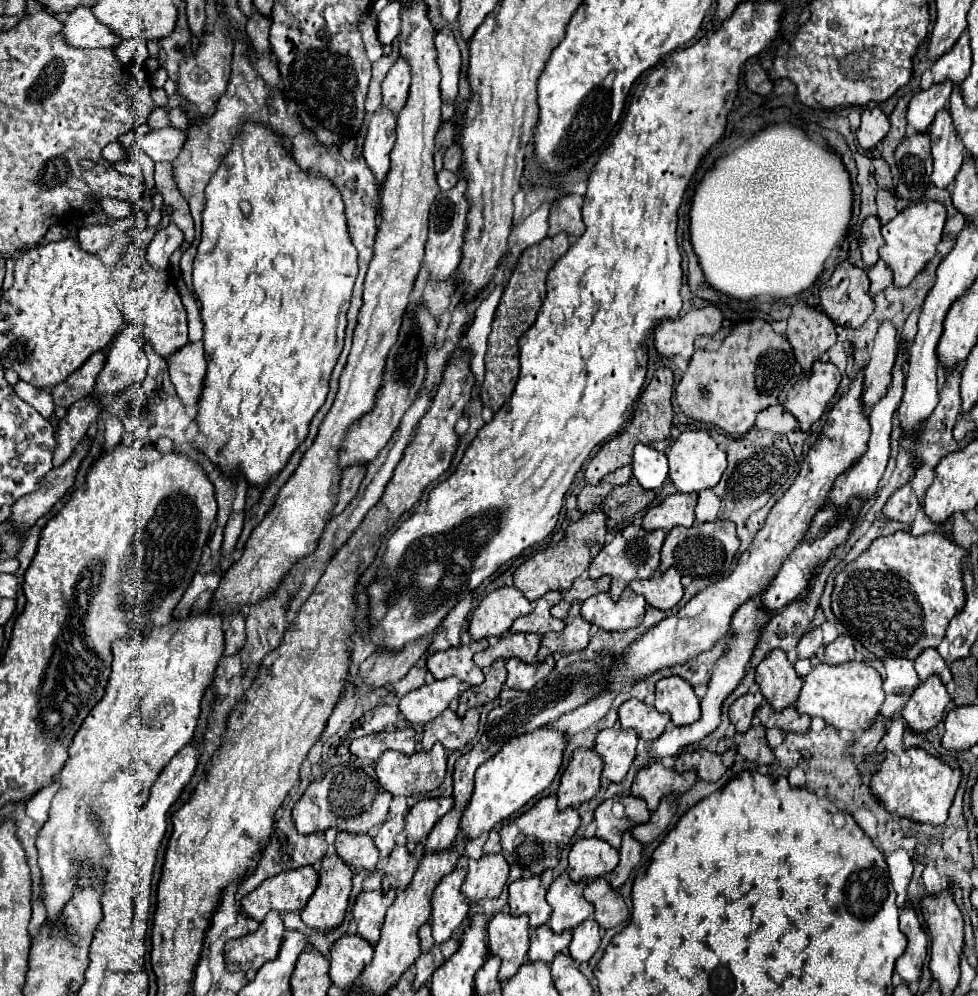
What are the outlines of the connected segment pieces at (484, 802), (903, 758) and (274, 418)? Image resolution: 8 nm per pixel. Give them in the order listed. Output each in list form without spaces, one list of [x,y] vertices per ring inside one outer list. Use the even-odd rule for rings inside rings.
[[[545,726],[537,732],[513,738],[497,752],[497,756],[493,756],[493,760],[481,764],[481,768],[475,772],[475,792],[461,816],[461,834],[471,840],[491,832],[495,824],[503,822],[539,792],[547,790],[563,762],[565,742],[567,740],[561,732]]]
[[[907,748],[901,756],[885,750],[883,762],[871,774],[869,788],[873,796],[885,806],[887,812],[911,818],[919,824],[941,826],[947,820],[947,812],[951,808],[959,782],[961,782],[959,768],[949,768],[935,756],[927,754],[923,748]]]
[[[245,124],[241,130],[241,136],[233,142],[231,152],[221,162],[219,170],[213,176],[213,182],[205,188],[207,206],[203,212],[203,232],[199,242],[199,252],[193,266],[193,286],[195,294],[201,302],[201,322],[205,326],[203,332],[203,344],[205,344],[205,356],[207,356],[207,376],[203,382],[201,398],[197,402],[197,418],[195,424],[199,428],[193,448],[207,456],[225,476],[241,476],[247,480],[249,486],[263,488],[271,482],[273,476],[277,476],[293,456],[293,452],[307,440],[309,436],[309,424],[317,410],[325,404],[327,392],[329,392],[329,378],[333,372],[333,366],[341,354],[343,348],[343,332],[347,326],[345,314],[349,310],[349,298],[353,292],[353,284],[357,278],[357,250],[353,248],[347,224],[345,224],[345,206],[341,200],[341,194],[337,188],[327,182],[321,176],[311,176],[305,170],[299,168],[295,158],[283,150],[279,144],[279,138],[263,124]],[[247,200],[251,204],[251,216],[245,218],[239,202]]]

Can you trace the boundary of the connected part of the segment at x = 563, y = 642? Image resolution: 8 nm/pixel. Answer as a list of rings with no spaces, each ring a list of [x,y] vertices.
[[[579,602],[571,604],[569,616],[565,618],[565,630],[561,630],[559,633],[547,633],[553,634],[557,638],[557,651],[563,652],[563,654],[581,652],[589,644],[589,628],[591,628],[591,624],[587,620],[583,620],[579,608],[581,608]]]

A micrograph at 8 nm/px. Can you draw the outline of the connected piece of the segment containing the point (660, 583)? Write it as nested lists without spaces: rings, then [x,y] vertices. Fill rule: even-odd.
[[[669,568],[667,572],[653,576],[651,580],[633,580],[629,588],[635,594],[641,594],[647,604],[659,610],[671,610],[683,598],[681,574],[677,572],[677,568]]]

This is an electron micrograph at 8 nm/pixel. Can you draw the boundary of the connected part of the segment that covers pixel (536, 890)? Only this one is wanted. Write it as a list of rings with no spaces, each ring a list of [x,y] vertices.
[[[537,876],[531,878],[519,878],[509,884],[509,908],[513,916],[527,914],[529,926],[537,928],[541,924],[549,922],[549,916],[553,908],[545,900],[547,890],[543,888],[541,880]]]

